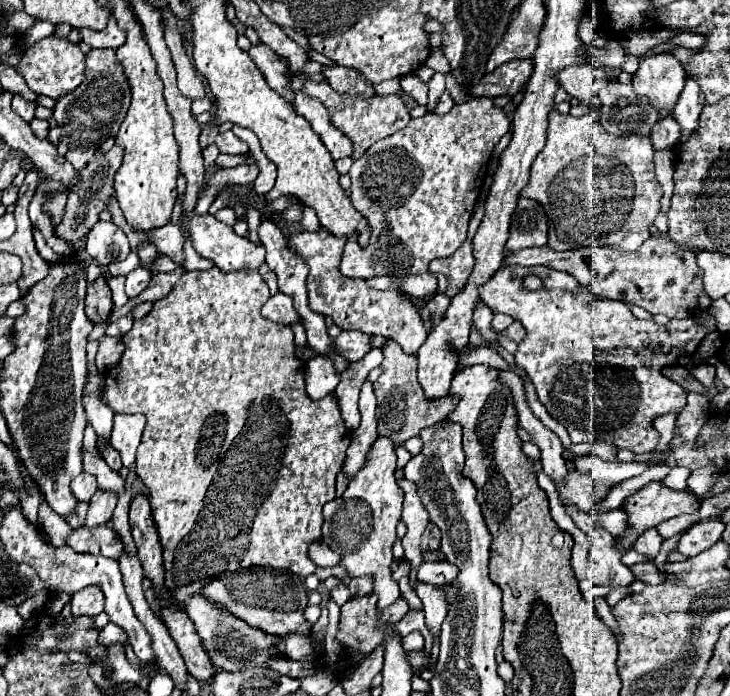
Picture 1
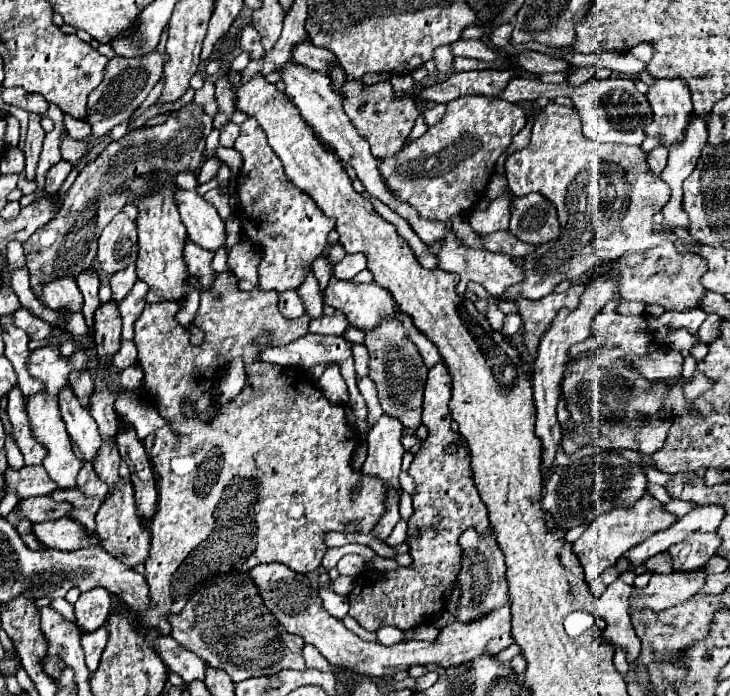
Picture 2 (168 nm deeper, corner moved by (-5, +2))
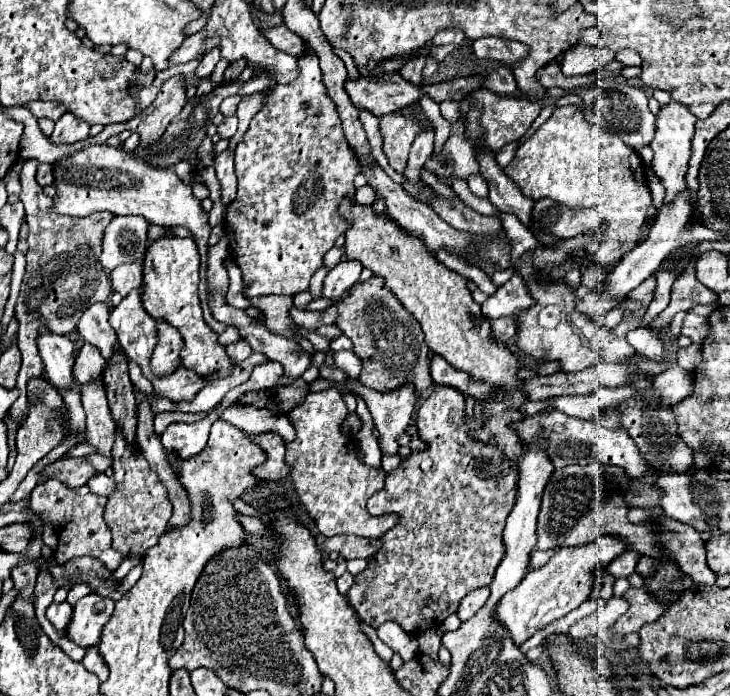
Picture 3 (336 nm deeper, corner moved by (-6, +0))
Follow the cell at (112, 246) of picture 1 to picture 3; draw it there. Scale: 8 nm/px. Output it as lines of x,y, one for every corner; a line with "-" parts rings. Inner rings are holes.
113,217
103,235
103,253
99,257
105,271
131,261
143,261
147,249
147,219
143,217

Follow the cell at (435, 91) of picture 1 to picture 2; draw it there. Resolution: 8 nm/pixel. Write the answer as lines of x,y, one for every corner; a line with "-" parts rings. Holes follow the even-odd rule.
448,45
438,47
438,49
434,51
436,71
438,71
440,75
448,75
448,73
450,73
450,69
452,69
452,59
454,59
454,55
452,55
452,51
448,49

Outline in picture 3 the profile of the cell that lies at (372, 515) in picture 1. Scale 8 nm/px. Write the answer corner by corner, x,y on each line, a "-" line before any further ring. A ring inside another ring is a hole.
318,378
314,383
309,384
308,388
310,392
319,392
328,388
334,387
341,391
343,387
349,387
353,393
359,393
363,395
373,419
375,419
375,427
379,431
379,443
381,443
381,451
385,455
395,455
399,445
395,443
397,437
405,431
405,427
409,425
409,419
411,419
411,413
415,409
415,403
417,403
417,395
415,395
415,387
407,385
407,387
399,387
399,391
387,391
387,393
379,393
379,391
371,391
369,387
363,387
363,383
359,383
359,380
349,379
345,381
343,385
327,381
326,379

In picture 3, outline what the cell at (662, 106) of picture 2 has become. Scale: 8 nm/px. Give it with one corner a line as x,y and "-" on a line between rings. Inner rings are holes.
673,101
667,107
663,107
659,117
657,117
657,131
655,131
655,137
651,141
651,149
655,151
651,167
653,167
655,177
665,187
663,203
667,203
667,205
671,205
673,199
683,189
687,189
685,173
687,173
687,161
691,157
691,139
695,133
695,121
697,121
695,115
691,115
691,111
687,107
683,107
681,103
673,103

